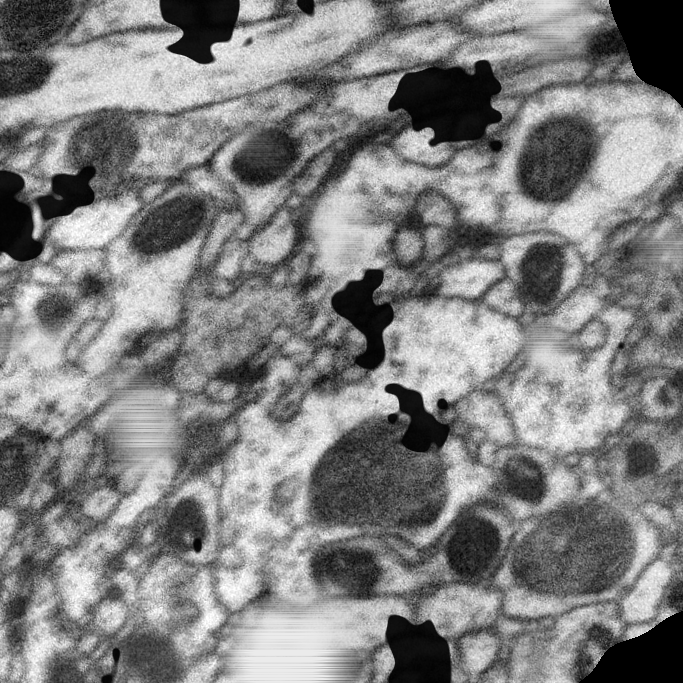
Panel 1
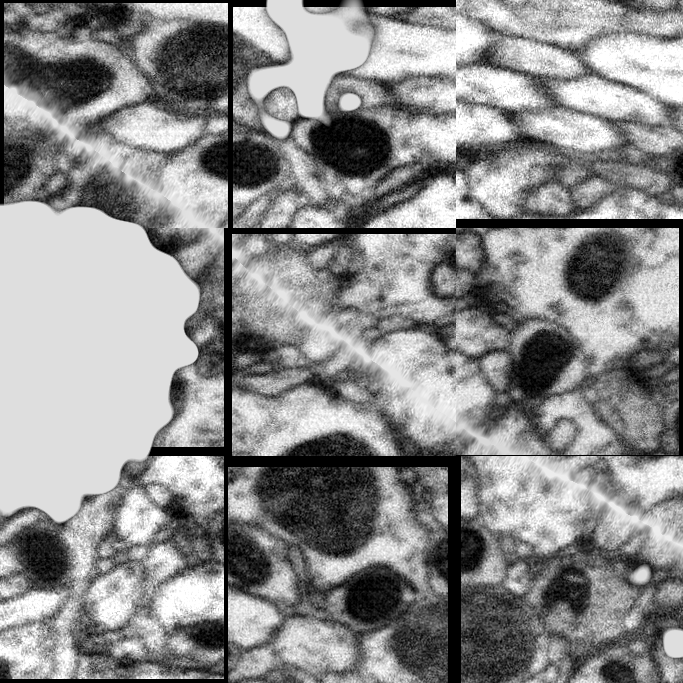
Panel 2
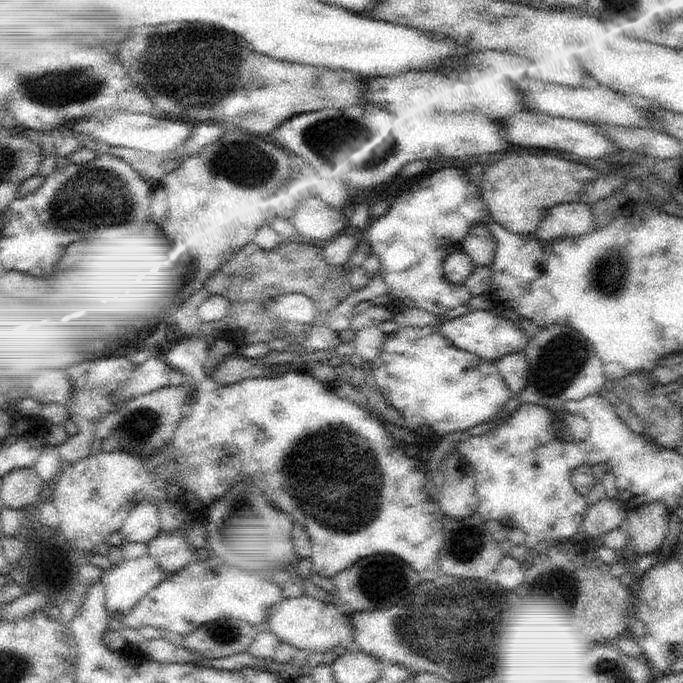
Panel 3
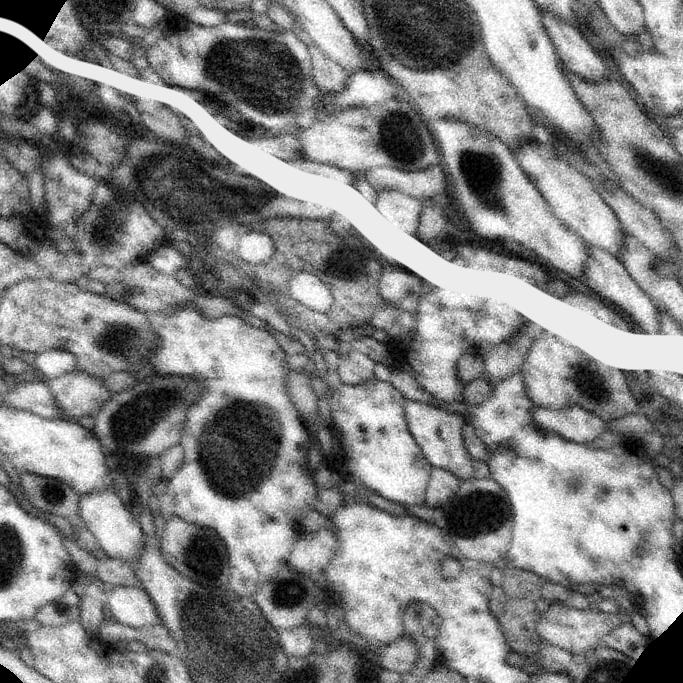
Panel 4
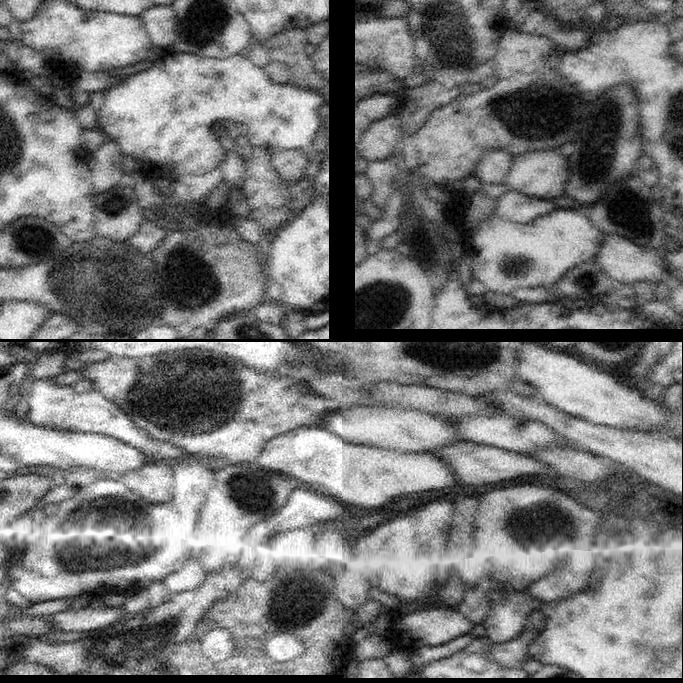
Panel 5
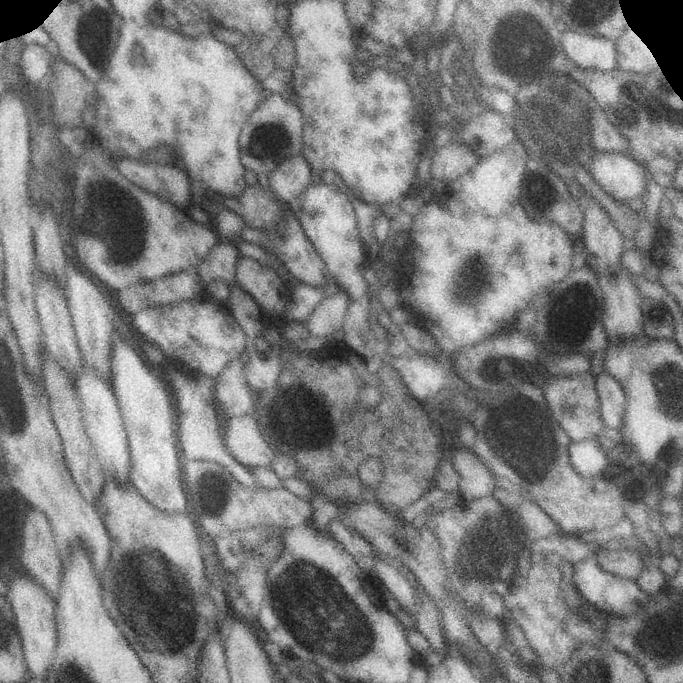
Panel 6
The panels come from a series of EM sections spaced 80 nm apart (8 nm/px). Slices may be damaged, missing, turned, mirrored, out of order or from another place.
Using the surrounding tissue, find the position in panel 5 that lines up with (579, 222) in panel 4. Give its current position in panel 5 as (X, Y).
(437, 443)

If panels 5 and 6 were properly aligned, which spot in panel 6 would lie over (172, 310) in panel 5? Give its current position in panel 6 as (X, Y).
(546, 45)

